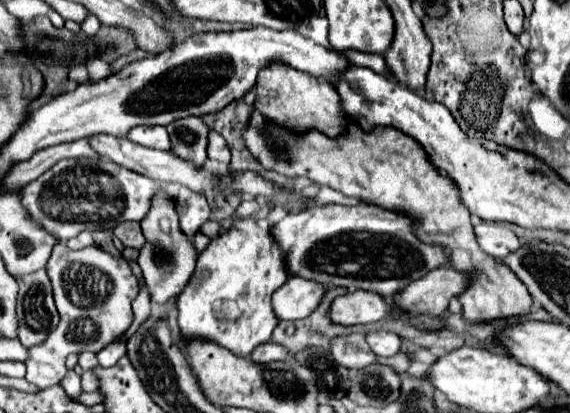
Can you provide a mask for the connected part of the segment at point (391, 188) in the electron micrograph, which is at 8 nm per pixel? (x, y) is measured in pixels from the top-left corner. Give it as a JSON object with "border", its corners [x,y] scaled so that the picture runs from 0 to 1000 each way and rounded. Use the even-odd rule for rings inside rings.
{"border":[[[446,271],[439,305],[428,320],[428,339],[442,378],[449,378],[467,412],[484,412],[512,431],[537,426],[547,441],[579,450],[607,475],[723,523],[723,562],[730,576],[744,591],[768,591],[782,600],[789,649],[821,668],[821,692],[804,717],[811,765],[821,780],[856,780],[867,770],[930,755],[933,717],[884,634],[842,605],[825,513],[807,489],[804,450],[786,426],[768,416],[726,334],[695,310],[660,310],[660,320],[639,320],[614,291],[607,324],[593,334],[540,320],[540,329],[526,329],[526,339],[519,339],[516,329],[505,329],[505,320],[491,320],[484,305],[463,300],[470,295]]]}

